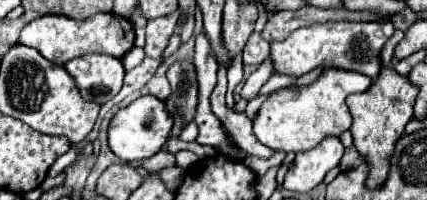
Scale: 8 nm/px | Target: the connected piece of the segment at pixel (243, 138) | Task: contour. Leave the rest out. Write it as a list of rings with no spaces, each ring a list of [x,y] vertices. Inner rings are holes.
[[[226,69],[218,71],[218,83],[210,95],[210,105],[212,105],[212,113],[222,121],[224,129],[234,137],[236,145],[240,149],[244,149],[250,155],[258,155],[258,157],[270,157],[274,151],[266,149],[252,131],[250,119],[246,117],[246,113],[236,113],[234,109],[228,109],[224,103],[224,95],[226,95]]]

